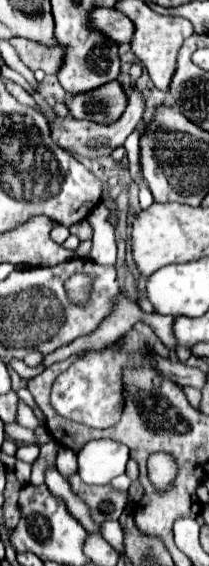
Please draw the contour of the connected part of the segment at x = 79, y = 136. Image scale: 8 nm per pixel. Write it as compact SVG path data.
M138 91L132 93L132 97L128 99L128 107L124 111L124 115L110 123L110 125L98 125L98 123L92 123L92 121L86 121L86 119L74 119L74 117L54 117L48 121L50 125L50 133L52 133L52 139L58 147L66 149L68 153L72 155L80 155L80 157L102 157L102 155L110 155L116 147L122 147L126 137L136 129L136 125L142 121L142 111L144 111L144 99Z

